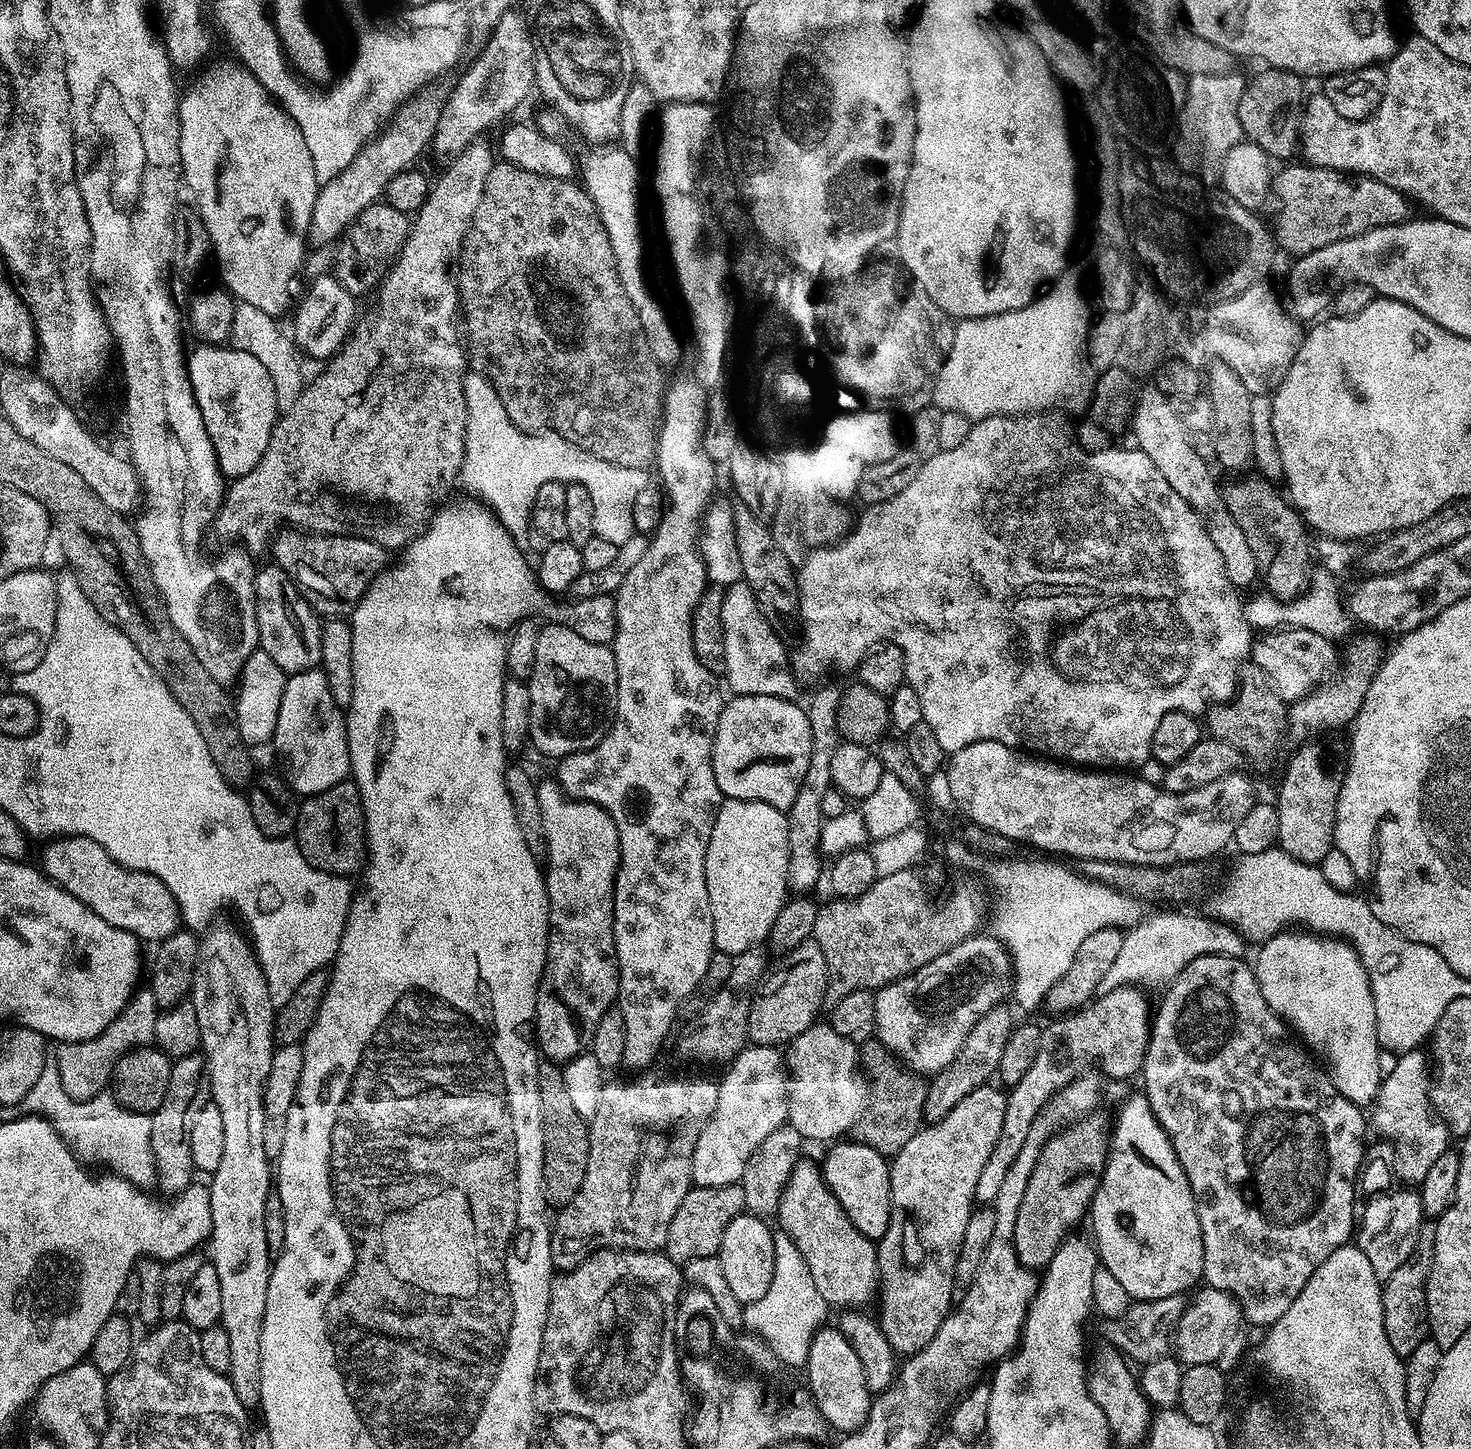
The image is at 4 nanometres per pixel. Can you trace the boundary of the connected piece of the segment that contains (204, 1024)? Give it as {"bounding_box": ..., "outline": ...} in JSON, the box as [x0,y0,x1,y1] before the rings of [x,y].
{"bounding_box":[190,923,276,1410],"outline":[[[217,923],[209,927],[203,933],[200,940],[200,949],[198,950],[198,962],[194,970],[192,979],[192,991],[190,993],[190,1003],[194,1006],[194,1014],[198,1014],[198,1030],[200,1031],[200,1048],[205,1060],[208,1061],[208,1073],[210,1074],[210,1086],[212,1087],[211,1103],[218,1106],[218,1111],[222,1113],[222,1126],[224,1126],[224,1148],[222,1149],[222,1162],[218,1162],[218,1170],[211,1173],[210,1183],[208,1184],[208,1193],[210,1194],[210,1214],[212,1215],[212,1235],[210,1245],[212,1244],[212,1256],[210,1263],[214,1270],[218,1270],[218,1282],[222,1282],[222,1314],[220,1323],[224,1325],[226,1335],[230,1341],[230,1370],[227,1378],[234,1386],[234,1394],[244,1403],[245,1408],[252,1410],[260,1402],[260,1367],[262,1366],[262,1322],[266,1314],[266,1290],[268,1289],[268,1279],[272,1273],[273,1259],[267,1252],[265,1223],[263,1215],[265,1213],[266,1198],[269,1192],[274,1188],[274,1172],[270,1167],[270,1161],[266,1158],[266,1150],[262,1146],[262,1130],[266,1130],[266,1122],[269,1115],[264,1111],[264,1087],[266,1078],[270,1074],[270,1062],[274,1051],[274,1033],[276,1030],[276,1012],[270,994],[268,993],[268,983],[262,974],[260,964],[256,960],[256,953],[250,943],[249,937],[245,935],[239,927],[231,928],[228,924]]]}

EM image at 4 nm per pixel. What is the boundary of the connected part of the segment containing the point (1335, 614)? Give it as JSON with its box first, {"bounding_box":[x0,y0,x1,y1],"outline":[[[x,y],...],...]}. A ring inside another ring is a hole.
{"bounding_box":[1246,570,1350,642],"outline":[[[1316,570],[1312,573],[1310,587],[1304,595],[1297,600],[1277,600],[1271,594],[1256,596],[1246,608],[1248,623],[1253,629],[1276,630],[1281,626],[1291,626],[1294,628],[1305,628],[1314,634],[1322,634],[1322,638],[1333,642],[1340,642],[1344,635],[1347,637],[1348,624],[1350,625],[1349,611],[1345,601],[1340,600],[1340,588],[1336,585],[1337,577],[1331,572]]]}

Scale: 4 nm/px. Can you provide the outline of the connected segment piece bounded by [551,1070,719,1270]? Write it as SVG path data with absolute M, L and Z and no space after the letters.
M652 1070L643 1074L636 1074L633 1080L612 1080L605 1083L602 1098L598 1101L598 1110L594 1118L588 1121L588 1137L590 1138L590 1158L586 1162L586 1178L582 1178L582 1186L578 1186L578 1194L569 1204L563 1205L560 1212L554 1216L552 1234L552 1267L556 1270L567 1270L578 1266L591 1256L593 1252L600 1252L604 1248L631 1248L634 1252L661 1251L668 1237L670 1222L674 1222L674 1213L682 1198L686 1198L688 1189L693 1187L692 1163L694 1162L694 1146L698 1146L698 1138L702 1138L702 1130L706 1130L706 1122L710 1120L718 1106L717 1090L719 1085L708 1078L674 1078L672 1076L655 1076Z

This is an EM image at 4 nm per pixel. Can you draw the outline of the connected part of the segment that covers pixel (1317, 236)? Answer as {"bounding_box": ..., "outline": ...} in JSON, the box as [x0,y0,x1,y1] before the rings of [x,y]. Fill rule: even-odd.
{"bounding_box":[1274,163,1409,257],"outline":[[[1296,163],[1281,167],[1284,169],[1281,172],[1279,169],[1274,176],[1274,196],[1280,199],[1274,236],[1279,247],[1292,252],[1293,257],[1322,250],[1322,246],[1330,246],[1330,242],[1353,239],[1383,224],[1403,224],[1409,219],[1408,197],[1394,190],[1394,186],[1386,186],[1386,182],[1373,176]]]}

